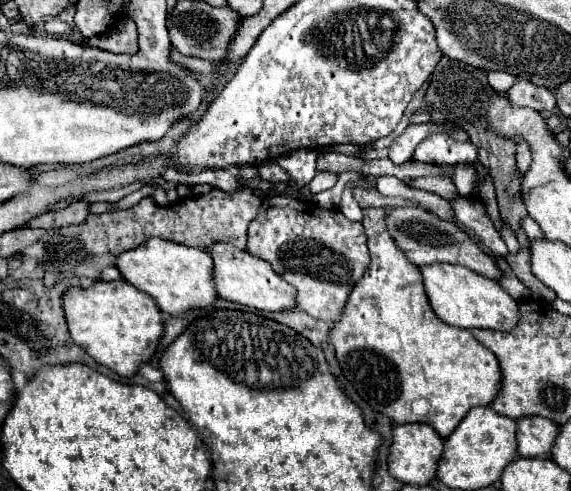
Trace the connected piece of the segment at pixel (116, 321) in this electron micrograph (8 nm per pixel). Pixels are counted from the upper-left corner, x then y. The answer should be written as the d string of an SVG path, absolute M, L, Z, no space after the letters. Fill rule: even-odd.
M96 282L92 288L72 288L62 298L72 340L82 346L98 364L108 366L120 376L138 374L140 366L150 362L164 336L164 320L156 300L132 284Z

